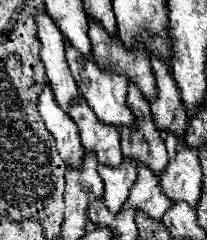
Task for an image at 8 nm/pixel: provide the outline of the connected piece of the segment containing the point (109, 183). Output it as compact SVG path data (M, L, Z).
M122 160L118 166L98 164L98 174L104 180L104 202L110 212L118 212L136 182L136 162Z

